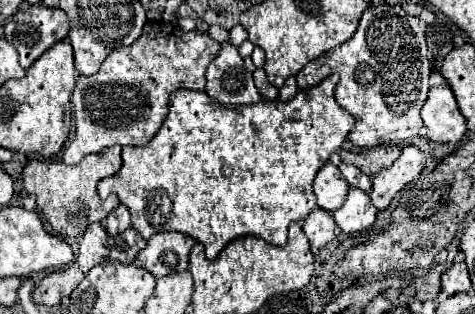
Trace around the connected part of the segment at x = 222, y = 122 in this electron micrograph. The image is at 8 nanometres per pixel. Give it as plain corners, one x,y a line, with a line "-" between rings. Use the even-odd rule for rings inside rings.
330,75
320,85
298,91
292,101
260,101
256,105
236,107
210,101
200,91
176,91
170,97
170,113
156,137
144,147
122,147
124,163
116,175
98,183
98,195
102,199
112,193
118,195
120,203
130,209
132,227
144,239
160,231
178,231
200,241
210,261
232,239
242,235
258,235
270,245
284,245
288,225
292,221
304,221
316,209
312,181
318,169
342,147
356,123
348,111
336,105
336,83
338,77

